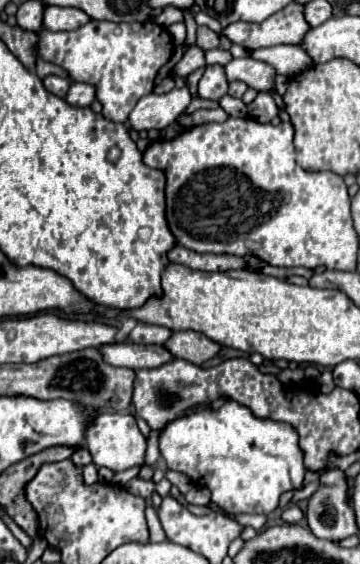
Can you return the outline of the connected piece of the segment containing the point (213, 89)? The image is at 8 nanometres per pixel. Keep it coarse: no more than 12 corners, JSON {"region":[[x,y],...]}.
{"region":[[207,66],[197,96],[219,100],[227,94],[223,66]]}

